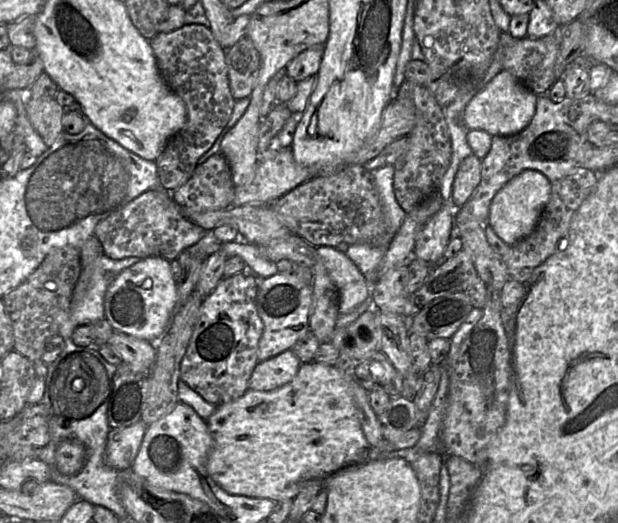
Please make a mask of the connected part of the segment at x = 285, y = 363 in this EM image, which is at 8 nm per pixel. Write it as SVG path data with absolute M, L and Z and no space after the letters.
M292 350L259 362L251 374L249 389L272 391L282 387L296 376L301 365Z

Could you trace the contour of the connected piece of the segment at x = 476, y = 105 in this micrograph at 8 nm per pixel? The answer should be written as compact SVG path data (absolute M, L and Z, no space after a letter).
M506 70L499 72L469 101L462 115L463 125L470 130L483 130L492 136L510 136L522 131L535 114L538 95Z

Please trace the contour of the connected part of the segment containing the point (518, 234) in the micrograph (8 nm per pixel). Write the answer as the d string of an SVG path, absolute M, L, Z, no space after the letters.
M532 169L524 170L496 194L489 209L487 225L508 246L513 246L534 230L550 199L550 193L551 182L543 173Z

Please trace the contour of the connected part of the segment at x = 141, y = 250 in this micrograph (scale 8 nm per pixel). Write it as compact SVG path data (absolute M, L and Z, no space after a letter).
M156 188L135 198L122 209L99 221L93 236L101 243L105 256L114 259L128 257L161 257L171 261L199 242L207 231L182 215L171 193Z

